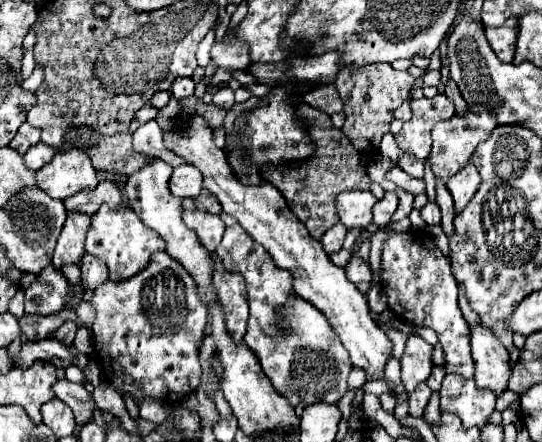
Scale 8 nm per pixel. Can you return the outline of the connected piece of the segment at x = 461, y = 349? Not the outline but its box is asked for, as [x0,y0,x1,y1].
[381,231,473,377]

